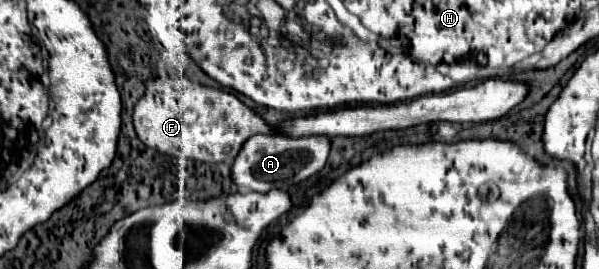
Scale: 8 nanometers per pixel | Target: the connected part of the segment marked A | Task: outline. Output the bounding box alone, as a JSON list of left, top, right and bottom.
[232,134,330,192]

